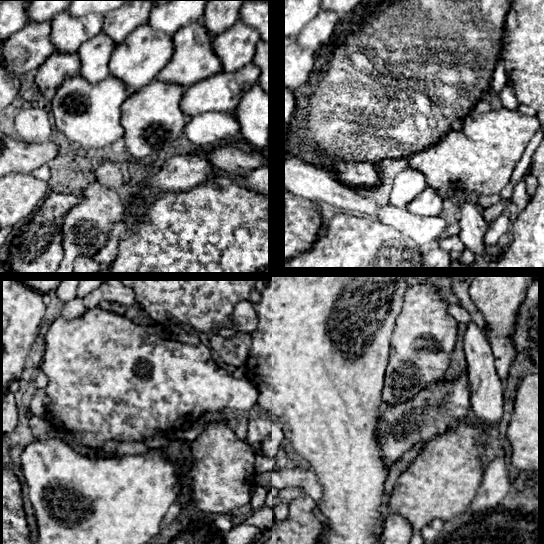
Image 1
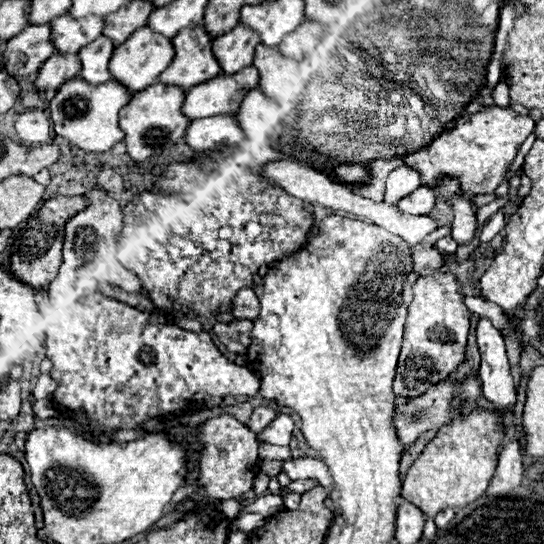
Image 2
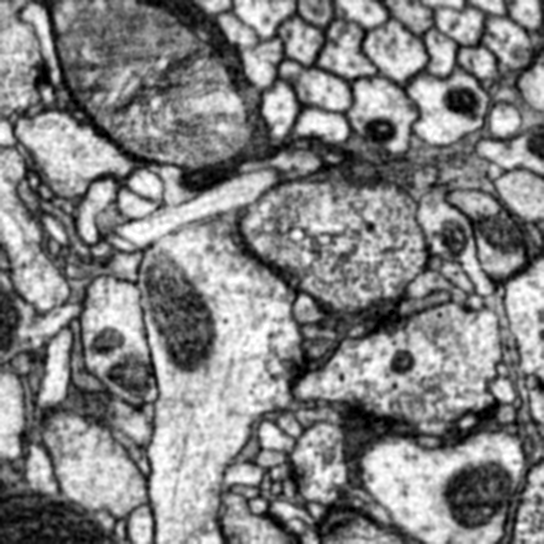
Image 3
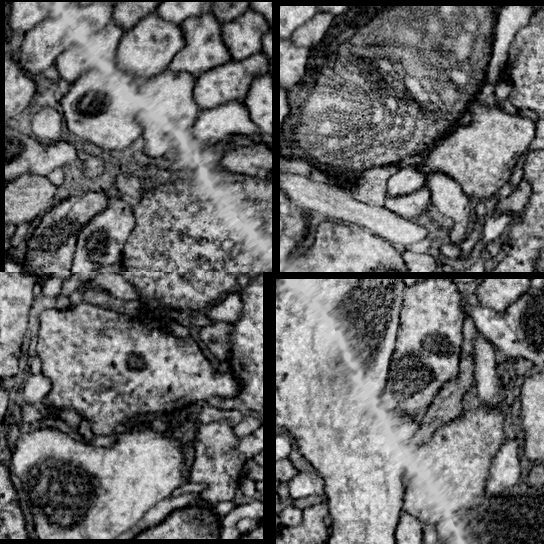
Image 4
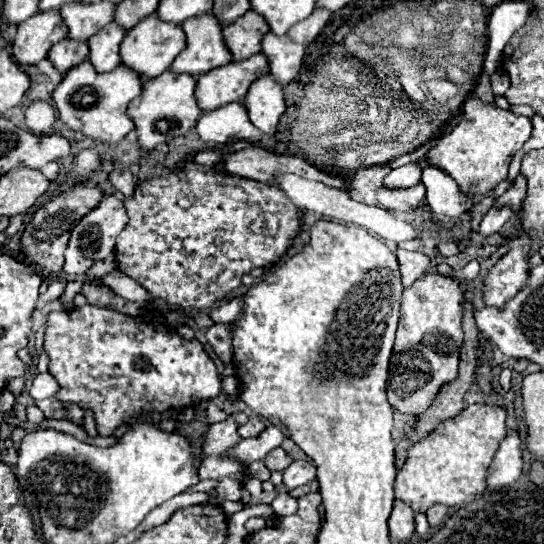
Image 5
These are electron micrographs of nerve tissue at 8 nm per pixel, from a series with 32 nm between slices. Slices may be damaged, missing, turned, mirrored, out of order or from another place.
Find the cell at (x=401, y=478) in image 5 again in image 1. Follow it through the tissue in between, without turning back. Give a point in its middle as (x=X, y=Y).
(x=444, y=481)

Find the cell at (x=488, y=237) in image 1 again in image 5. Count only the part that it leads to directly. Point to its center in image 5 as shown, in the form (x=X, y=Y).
(x=494, y=220)

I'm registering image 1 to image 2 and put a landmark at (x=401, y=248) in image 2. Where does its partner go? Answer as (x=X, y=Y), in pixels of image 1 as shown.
(x=408, y=247)

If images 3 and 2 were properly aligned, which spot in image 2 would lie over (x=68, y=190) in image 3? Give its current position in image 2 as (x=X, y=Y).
(x=481, y=185)

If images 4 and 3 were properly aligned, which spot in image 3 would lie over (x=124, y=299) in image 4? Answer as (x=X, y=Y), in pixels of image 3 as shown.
(x=413, y=300)

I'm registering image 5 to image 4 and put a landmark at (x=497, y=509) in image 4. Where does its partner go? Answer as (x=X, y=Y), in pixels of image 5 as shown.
(x=497, y=507)

